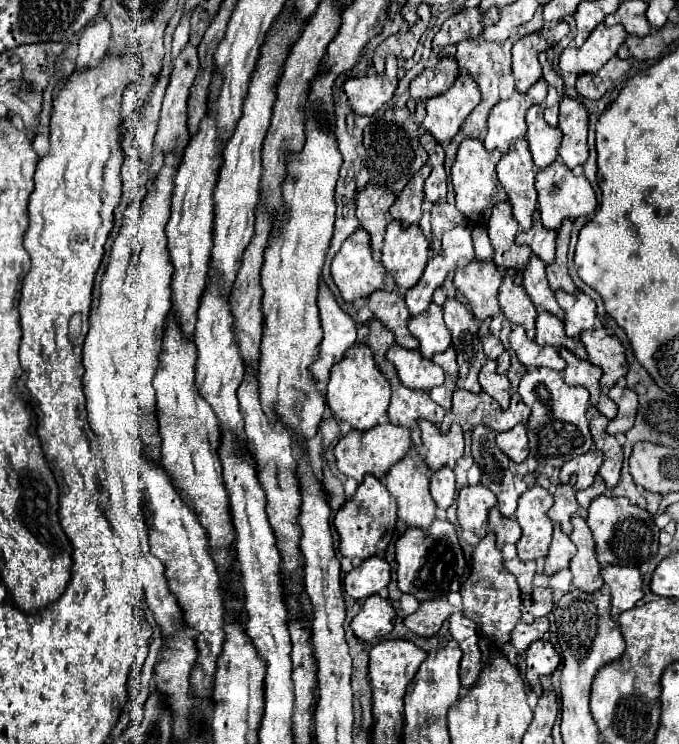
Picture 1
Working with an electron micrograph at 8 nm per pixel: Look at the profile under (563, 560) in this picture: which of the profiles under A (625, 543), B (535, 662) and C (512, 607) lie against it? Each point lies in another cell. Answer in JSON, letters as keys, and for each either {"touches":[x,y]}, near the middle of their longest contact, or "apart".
{"A":"apart","B":"apart","C":"apart"}

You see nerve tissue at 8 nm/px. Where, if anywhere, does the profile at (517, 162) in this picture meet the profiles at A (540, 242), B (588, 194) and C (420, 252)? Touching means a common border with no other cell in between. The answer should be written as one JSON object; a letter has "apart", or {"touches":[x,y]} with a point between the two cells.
{"A":{"touches":[531,222]},"B":{"touches":[535,189]},"C":"apart"}

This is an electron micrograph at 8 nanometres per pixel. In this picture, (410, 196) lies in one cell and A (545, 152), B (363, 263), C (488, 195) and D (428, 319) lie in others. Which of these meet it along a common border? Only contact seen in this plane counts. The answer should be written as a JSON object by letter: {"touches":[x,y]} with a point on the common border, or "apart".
{"A":"apart","B":"apart","C":"apart","D":"apart"}

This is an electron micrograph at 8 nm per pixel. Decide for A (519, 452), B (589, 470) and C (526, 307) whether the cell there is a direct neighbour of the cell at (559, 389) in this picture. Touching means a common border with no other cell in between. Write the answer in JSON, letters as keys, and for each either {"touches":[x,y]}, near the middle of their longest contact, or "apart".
{"A":{"touches":[528,441]},"B":{"touches":[575,456]},"C":"apart"}

